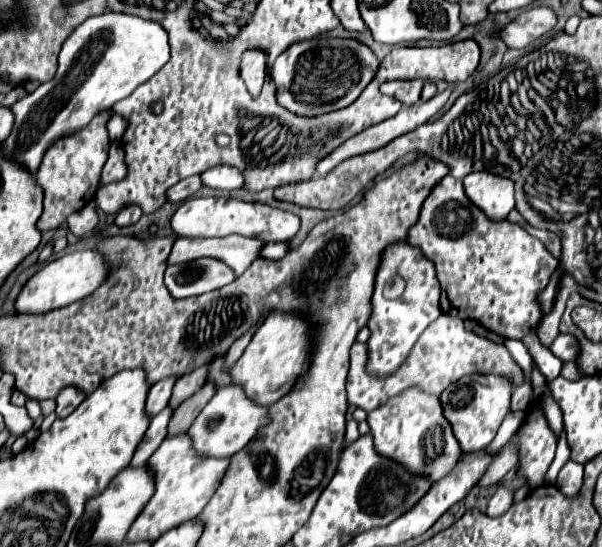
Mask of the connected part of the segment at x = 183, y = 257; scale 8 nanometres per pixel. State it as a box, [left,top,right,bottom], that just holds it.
[169,236,263,276]

